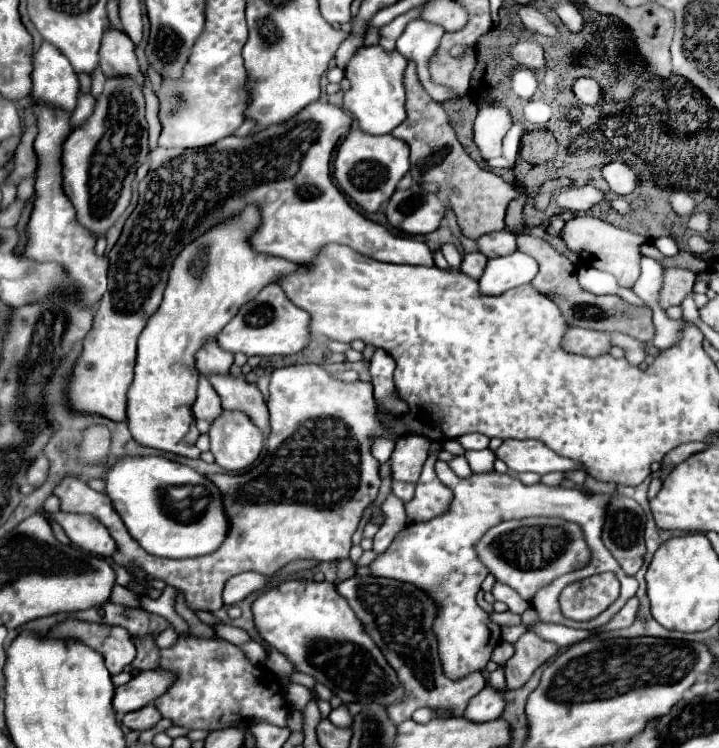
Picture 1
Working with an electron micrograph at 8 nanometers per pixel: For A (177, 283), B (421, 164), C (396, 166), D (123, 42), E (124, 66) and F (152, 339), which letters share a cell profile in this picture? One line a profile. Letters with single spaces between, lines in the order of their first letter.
A F
B
C
D E

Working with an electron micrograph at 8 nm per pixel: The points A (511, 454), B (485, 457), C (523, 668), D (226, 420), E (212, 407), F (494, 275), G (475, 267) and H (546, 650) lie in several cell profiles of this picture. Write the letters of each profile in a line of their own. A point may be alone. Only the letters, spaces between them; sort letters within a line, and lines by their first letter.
A
B
C H
D
E
F
G

